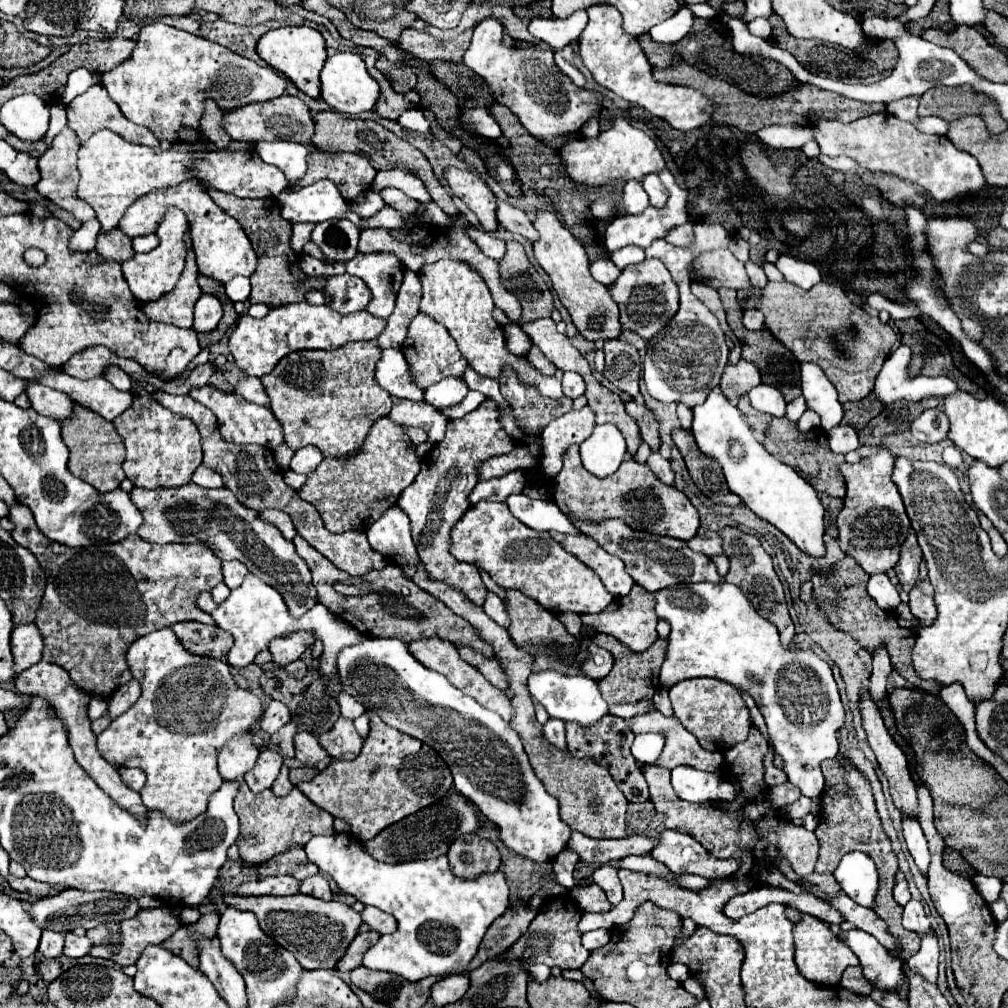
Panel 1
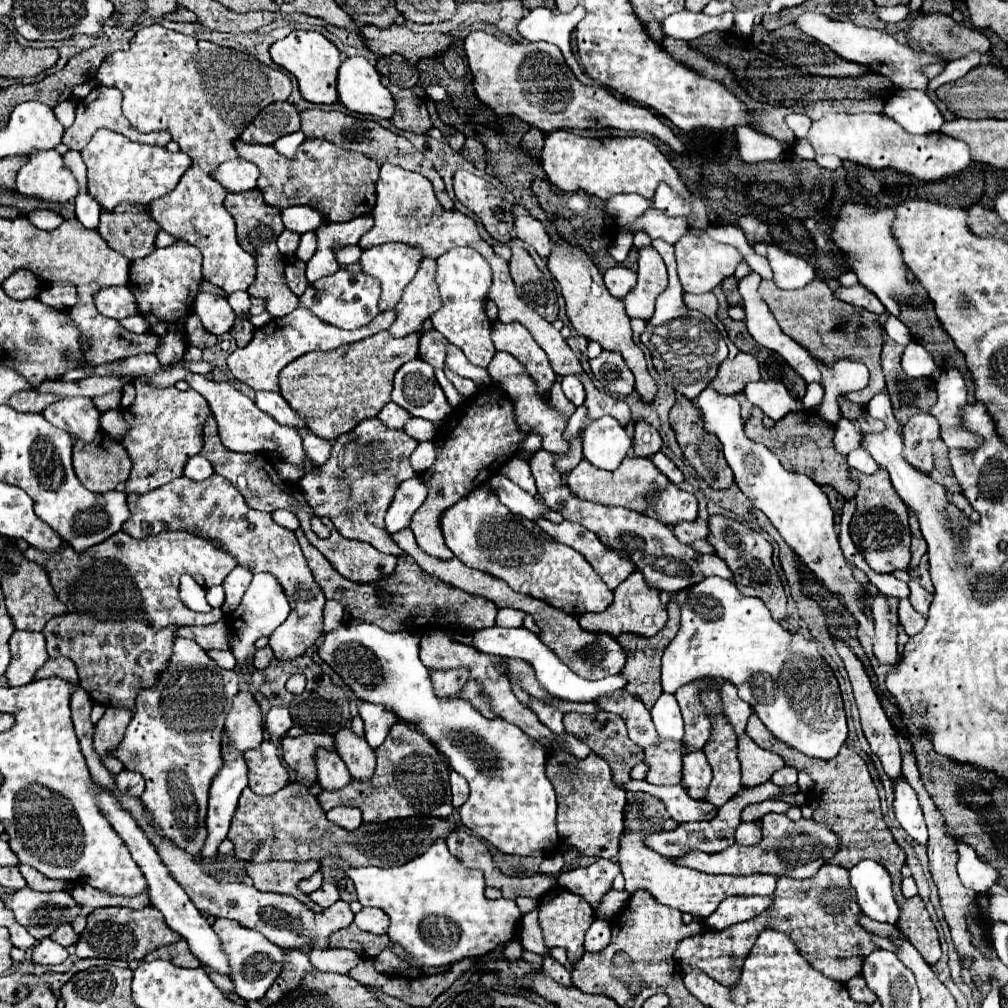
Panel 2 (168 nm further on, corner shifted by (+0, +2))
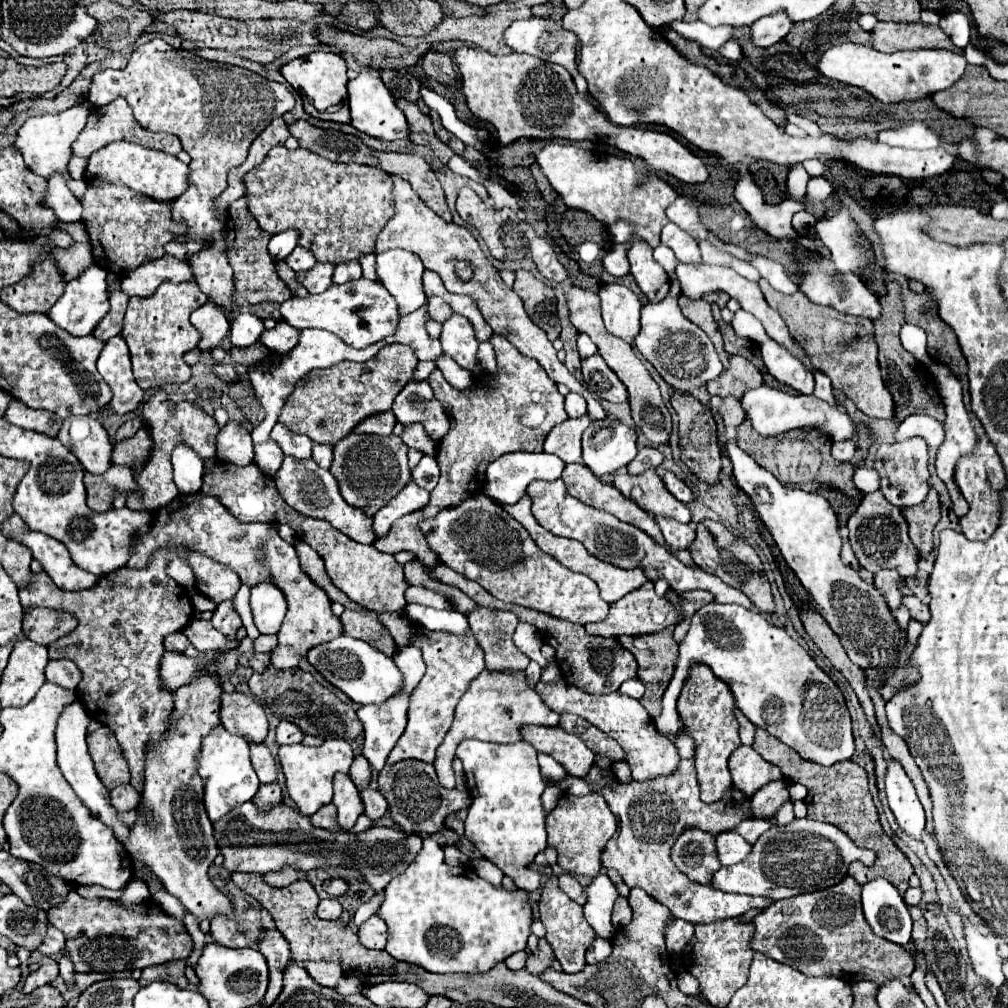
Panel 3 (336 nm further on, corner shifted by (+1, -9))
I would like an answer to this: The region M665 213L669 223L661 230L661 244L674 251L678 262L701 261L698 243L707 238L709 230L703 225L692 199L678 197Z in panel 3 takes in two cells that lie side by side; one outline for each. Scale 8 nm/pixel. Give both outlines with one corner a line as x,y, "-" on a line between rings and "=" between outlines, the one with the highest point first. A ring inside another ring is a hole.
678,197
676,201
669,204
665,213
669,222
673,222
684,232
688,232
696,240
696,243
707,238
709,230
703,225
696,205
689,197
=
673,222
665,224
662,228
660,242
674,251
678,262
697,263
701,261
696,240

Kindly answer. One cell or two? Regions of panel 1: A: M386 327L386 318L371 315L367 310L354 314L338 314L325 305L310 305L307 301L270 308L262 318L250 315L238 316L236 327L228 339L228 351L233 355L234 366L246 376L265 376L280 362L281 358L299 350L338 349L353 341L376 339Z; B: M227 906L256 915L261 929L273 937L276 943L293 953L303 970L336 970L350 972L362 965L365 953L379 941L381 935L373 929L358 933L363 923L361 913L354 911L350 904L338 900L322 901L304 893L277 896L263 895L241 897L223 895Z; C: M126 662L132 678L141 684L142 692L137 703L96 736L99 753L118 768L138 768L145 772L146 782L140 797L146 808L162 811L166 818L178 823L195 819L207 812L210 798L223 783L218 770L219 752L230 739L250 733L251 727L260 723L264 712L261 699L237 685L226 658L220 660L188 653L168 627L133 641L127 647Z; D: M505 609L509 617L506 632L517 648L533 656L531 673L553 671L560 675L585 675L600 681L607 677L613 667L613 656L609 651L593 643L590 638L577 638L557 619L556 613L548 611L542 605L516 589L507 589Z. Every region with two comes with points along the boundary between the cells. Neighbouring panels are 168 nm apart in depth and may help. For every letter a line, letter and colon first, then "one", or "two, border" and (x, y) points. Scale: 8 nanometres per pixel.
A: one
B: two, border (358, 934), (351, 940), (346, 951), (336, 964), (336, 969)
C: one
D: one

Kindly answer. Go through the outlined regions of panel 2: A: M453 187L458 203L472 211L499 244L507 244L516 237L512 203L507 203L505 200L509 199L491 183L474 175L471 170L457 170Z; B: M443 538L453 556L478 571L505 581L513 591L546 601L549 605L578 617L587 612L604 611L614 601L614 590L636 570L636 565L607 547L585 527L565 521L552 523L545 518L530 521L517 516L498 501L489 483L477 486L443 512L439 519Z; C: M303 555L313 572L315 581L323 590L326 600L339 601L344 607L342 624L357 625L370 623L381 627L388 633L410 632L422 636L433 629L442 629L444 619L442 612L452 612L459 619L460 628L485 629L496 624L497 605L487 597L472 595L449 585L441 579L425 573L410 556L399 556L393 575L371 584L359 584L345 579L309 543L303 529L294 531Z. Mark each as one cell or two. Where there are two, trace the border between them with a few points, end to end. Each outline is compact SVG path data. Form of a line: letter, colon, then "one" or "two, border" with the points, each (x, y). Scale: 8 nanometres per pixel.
A: one
B: two, border (533, 521), (555, 541), (574, 548), (613, 590)
C: one

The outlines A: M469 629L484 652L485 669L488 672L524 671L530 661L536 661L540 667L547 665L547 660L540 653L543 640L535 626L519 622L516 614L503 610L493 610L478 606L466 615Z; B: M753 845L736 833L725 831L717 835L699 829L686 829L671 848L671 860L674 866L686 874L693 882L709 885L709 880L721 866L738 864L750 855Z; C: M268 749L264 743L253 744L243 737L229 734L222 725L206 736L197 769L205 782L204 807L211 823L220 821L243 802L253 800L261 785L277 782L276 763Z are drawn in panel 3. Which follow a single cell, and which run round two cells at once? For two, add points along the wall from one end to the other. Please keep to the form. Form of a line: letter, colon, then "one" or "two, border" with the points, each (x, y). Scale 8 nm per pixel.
A: two, border (519, 622), (512, 632), (511, 639), (531, 660)
B: two, border (717, 835), (715, 837), (715, 848), (721, 865)
C: two, border (250, 742), (248, 744), (249, 760), (261, 784)

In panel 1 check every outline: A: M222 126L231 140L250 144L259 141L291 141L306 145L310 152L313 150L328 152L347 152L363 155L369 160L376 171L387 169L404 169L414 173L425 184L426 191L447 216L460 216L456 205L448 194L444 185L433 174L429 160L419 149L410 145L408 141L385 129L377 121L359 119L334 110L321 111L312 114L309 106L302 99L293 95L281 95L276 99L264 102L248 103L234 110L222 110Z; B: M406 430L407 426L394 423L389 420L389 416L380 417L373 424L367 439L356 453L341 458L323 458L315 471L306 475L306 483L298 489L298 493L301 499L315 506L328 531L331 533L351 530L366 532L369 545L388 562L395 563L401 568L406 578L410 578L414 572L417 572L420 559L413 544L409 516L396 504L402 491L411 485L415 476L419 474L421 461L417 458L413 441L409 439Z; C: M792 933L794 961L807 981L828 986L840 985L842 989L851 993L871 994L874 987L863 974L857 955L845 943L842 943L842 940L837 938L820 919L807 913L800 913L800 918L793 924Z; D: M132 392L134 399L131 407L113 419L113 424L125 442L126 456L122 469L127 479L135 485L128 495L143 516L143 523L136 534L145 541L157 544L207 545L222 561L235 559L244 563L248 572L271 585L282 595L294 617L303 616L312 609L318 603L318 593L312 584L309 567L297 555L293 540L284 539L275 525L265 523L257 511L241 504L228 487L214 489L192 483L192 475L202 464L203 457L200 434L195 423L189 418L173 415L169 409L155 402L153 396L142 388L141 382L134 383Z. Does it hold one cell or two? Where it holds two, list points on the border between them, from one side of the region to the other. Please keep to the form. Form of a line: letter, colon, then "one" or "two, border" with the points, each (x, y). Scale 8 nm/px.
A: two, border (313, 114), (314, 132), (311, 140), (318, 147)
B: two, border (395, 503), (393, 506), (389, 506), (366, 531)
C: two, border (859, 965), (850, 965), (841, 974), (839, 984)
D: two, border (190, 482), (181, 486), (135, 487)

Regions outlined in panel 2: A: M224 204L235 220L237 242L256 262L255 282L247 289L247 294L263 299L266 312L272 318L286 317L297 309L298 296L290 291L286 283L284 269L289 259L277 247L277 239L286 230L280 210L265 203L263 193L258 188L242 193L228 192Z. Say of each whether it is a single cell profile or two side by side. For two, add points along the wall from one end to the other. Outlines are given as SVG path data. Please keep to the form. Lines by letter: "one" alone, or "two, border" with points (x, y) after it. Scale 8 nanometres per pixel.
A: one

